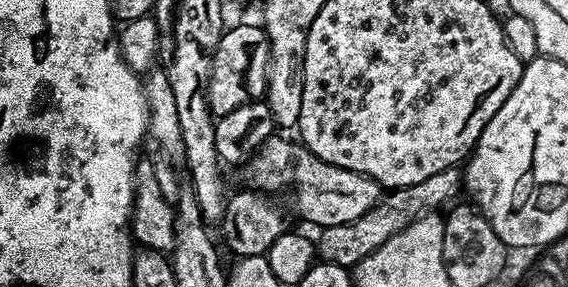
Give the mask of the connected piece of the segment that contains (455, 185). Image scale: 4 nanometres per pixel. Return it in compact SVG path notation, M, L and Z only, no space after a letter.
M449 168L440 170L440 174L432 174L432 178L424 178L424 182L416 182L416 186L391 188L380 202L376 202L376 206L372 206L372 210L368 210L368 214L356 218L356 222L344 222L344 226L321 229L317 233L318 238L316 237L317 255L325 263L339 264L347 270L353 269L355 264L368 258L368 254L372 254L380 246L384 246L388 238L404 230L404 226L411 224L417 216L445 209L455 199L453 196L460 192L463 184L463 173L458 168Z

